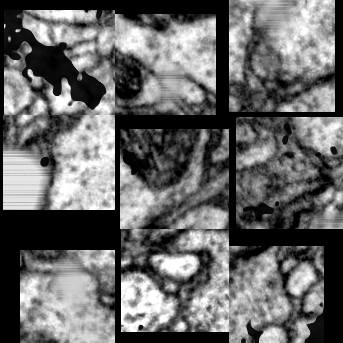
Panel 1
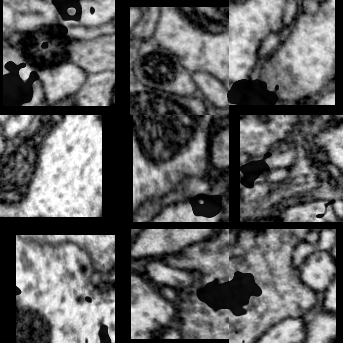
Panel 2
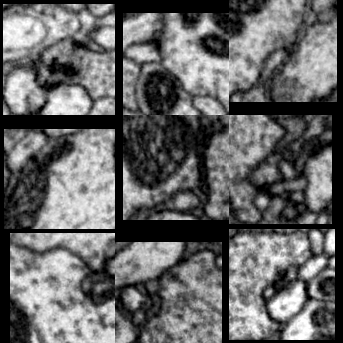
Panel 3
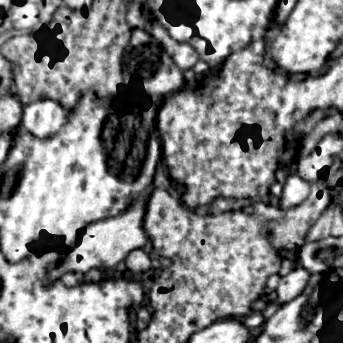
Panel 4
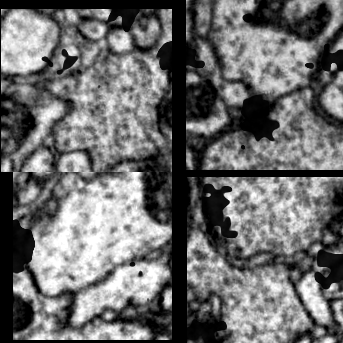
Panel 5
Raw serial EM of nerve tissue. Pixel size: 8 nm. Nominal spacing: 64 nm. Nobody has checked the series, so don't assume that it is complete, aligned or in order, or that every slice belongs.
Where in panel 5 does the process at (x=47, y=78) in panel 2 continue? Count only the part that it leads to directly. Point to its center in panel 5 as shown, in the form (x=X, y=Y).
(x=75, y=169)

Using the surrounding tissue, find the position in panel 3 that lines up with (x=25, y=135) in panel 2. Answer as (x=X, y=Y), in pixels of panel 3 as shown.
(x=36, y=157)

